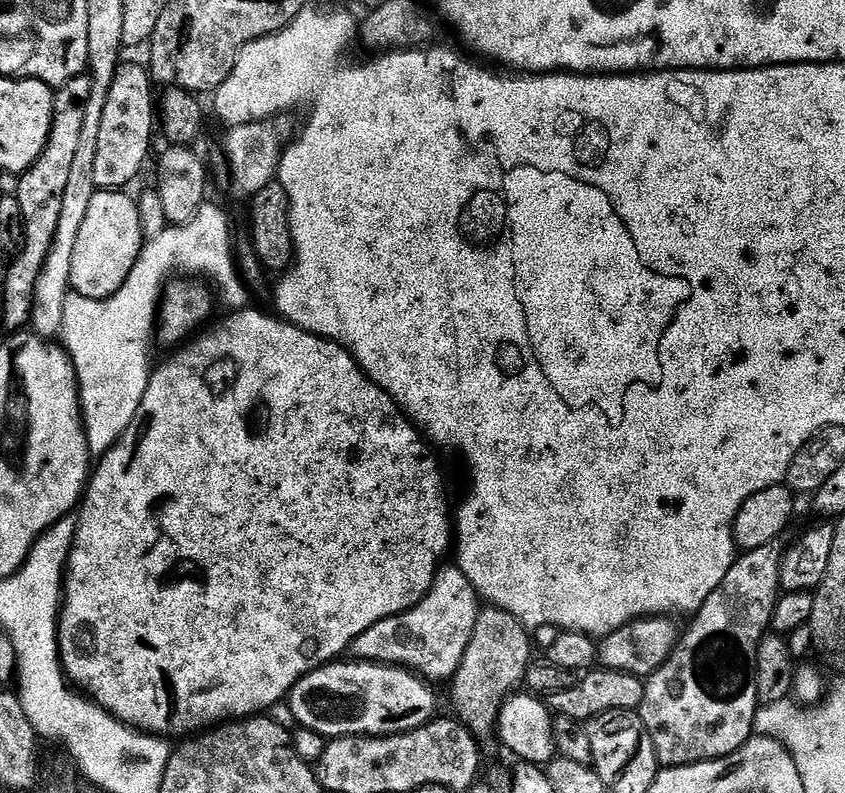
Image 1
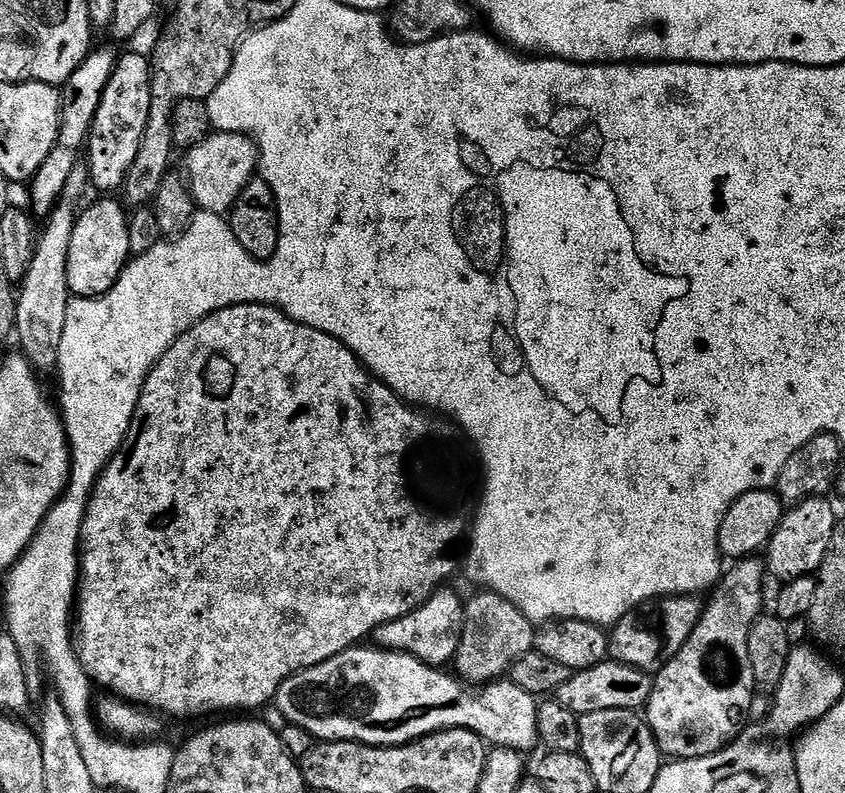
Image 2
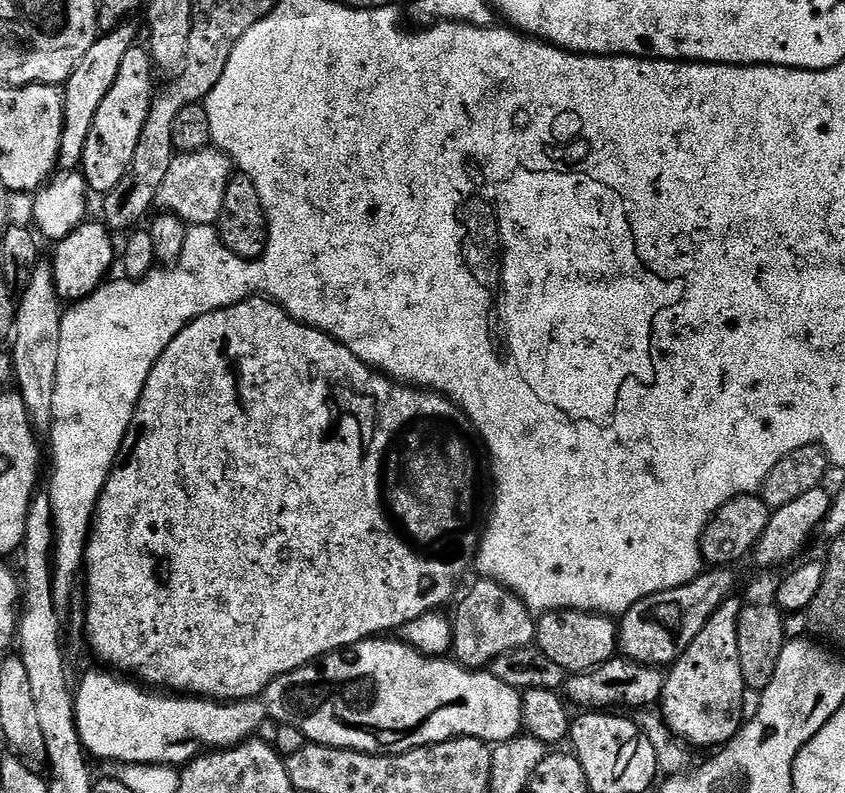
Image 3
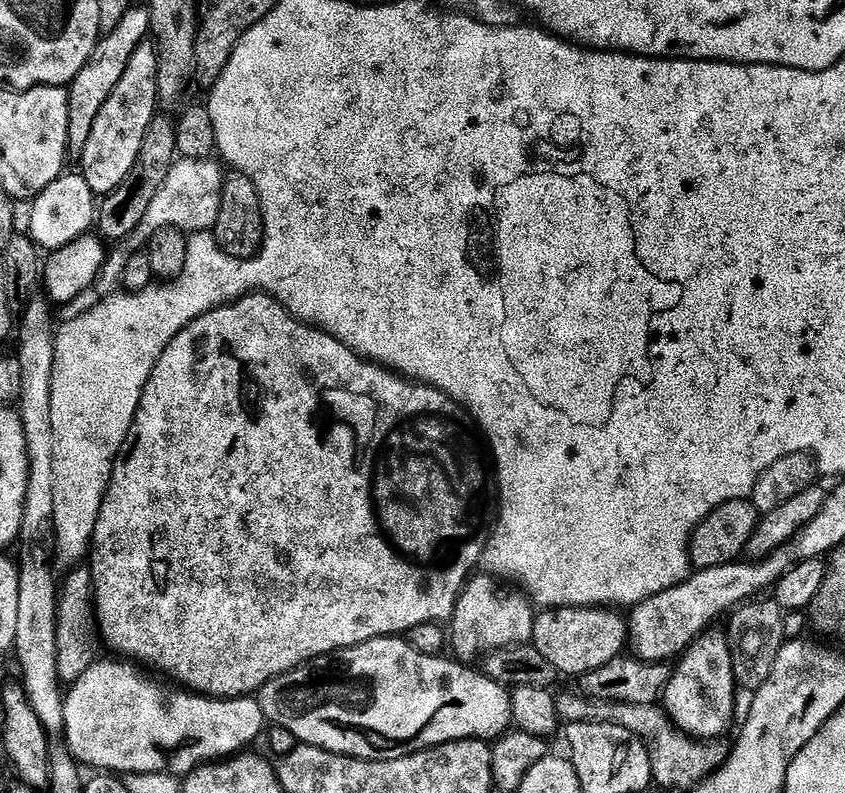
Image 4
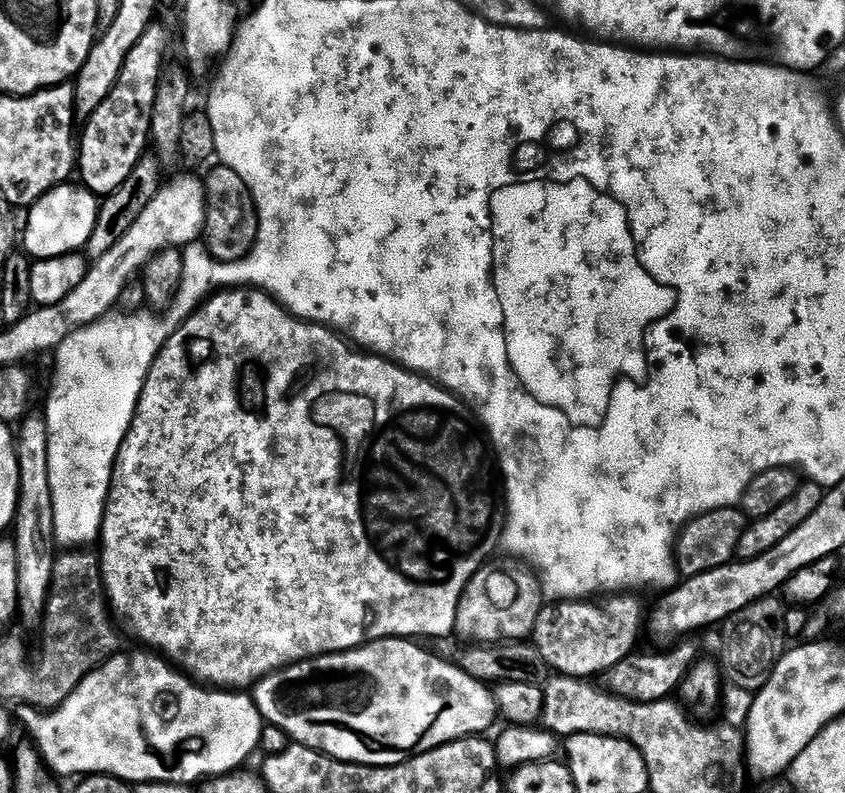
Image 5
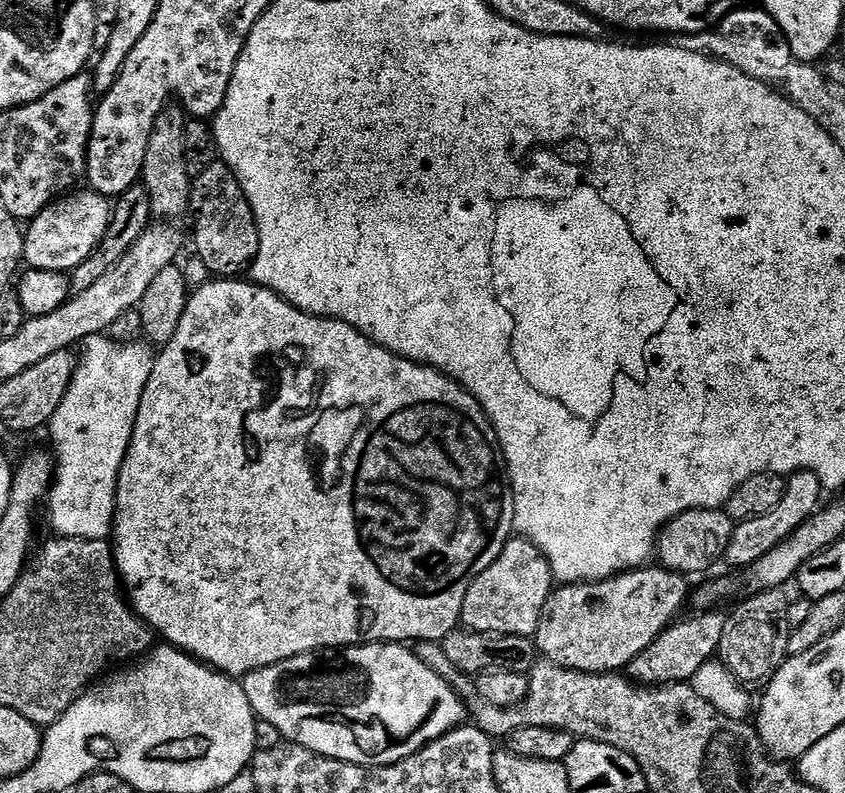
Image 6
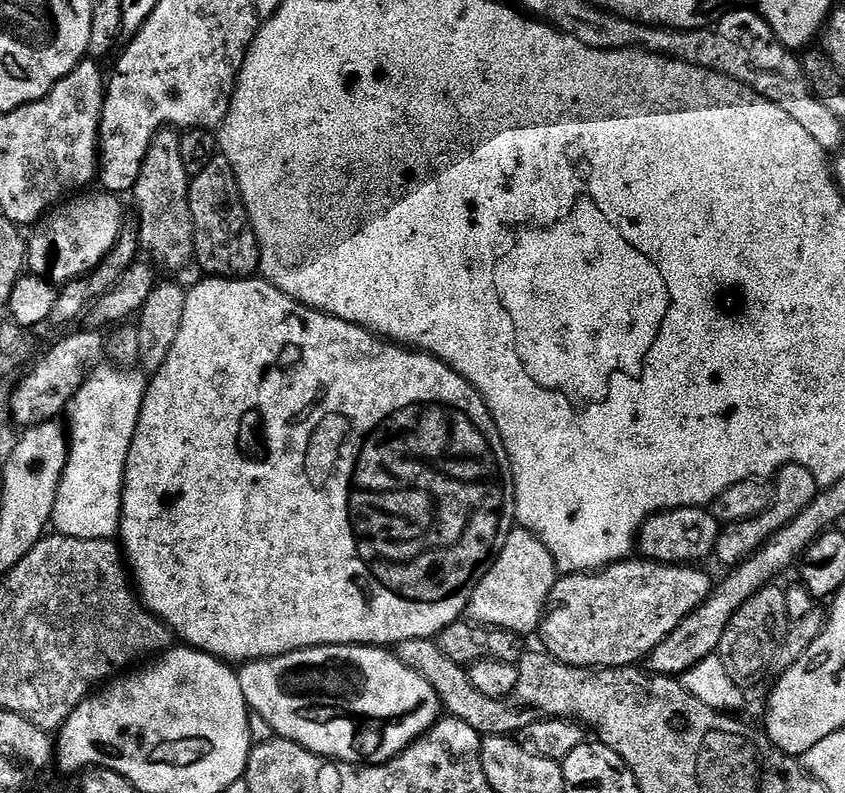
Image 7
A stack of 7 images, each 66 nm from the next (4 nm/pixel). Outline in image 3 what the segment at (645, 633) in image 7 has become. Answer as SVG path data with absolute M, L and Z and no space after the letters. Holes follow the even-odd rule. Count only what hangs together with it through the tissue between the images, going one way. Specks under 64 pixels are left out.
M546 612L536 620L534 644L542 650L542 654L546 654L546 658L558 662L558 666L562 666L565 674L589 672L591 668L602 666L617 655L618 624L613 617L598 612Z

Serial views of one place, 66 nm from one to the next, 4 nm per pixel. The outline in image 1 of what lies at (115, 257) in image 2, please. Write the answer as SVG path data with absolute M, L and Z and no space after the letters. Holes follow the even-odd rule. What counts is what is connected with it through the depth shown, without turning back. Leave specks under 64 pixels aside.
M98 190L94 198L90 198L86 219L82 221L78 239L74 241L74 258L70 262L71 291L75 295L85 296L87 300L110 298L126 282L130 270L134 270L134 262L144 249L146 235L144 236L144 224L140 221L140 208L128 194L124 190Z

